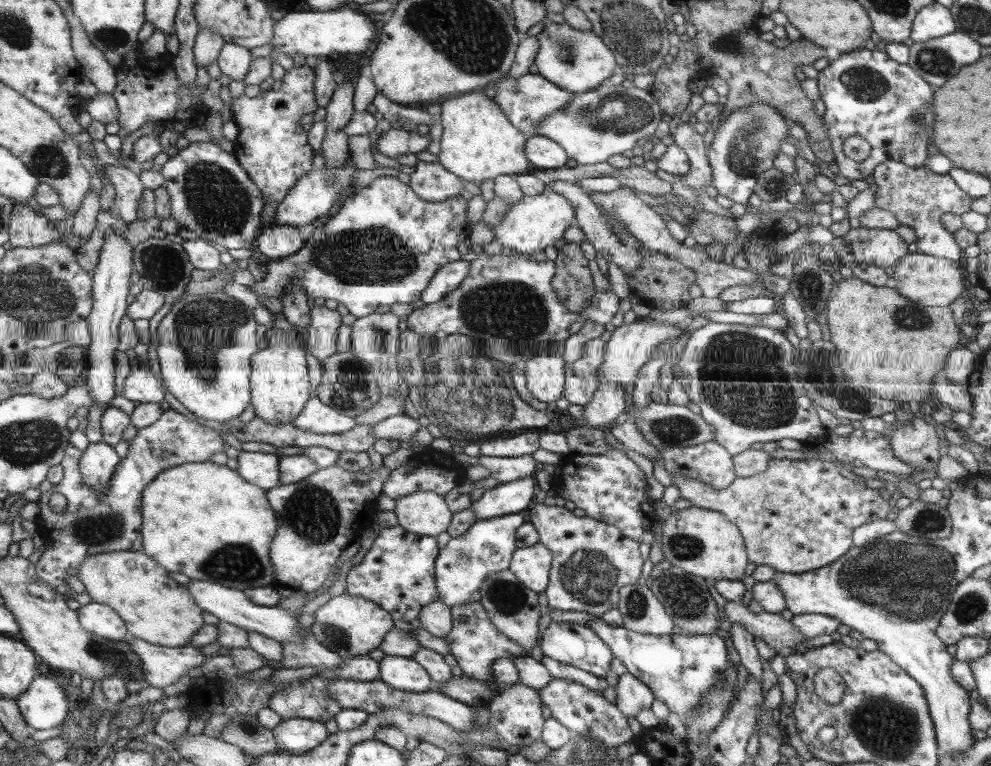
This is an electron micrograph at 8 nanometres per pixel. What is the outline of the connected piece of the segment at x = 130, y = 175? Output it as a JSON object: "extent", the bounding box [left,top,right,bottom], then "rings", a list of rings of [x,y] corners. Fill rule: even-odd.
{"extent":[105,164,144,223],"rings":[[[124,164],[105,166],[105,173],[116,190],[116,199],[112,212],[125,223],[137,220],[137,204],[144,187],[139,181],[139,173],[134,169],[127,169]]]}

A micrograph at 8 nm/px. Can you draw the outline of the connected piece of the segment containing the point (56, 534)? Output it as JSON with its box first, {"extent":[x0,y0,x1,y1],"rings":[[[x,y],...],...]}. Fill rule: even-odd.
{"extent":[33,408,225,598],"rings":[[[169,408],[163,411],[158,421],[154,425],[147,426],[143,429],[137,429],[133,438],[128,440],[129,448],[126,452],[126,457],[123,458],[122,464],[118,466],[118,470],[112,486],[108,492],[99,493],[96,490],[89,488],[83,482],[82,471],[80,470],[80,460],[85,454],[85,451],[90,445],[87,440],[87,434],[83,430],[75,430],[70,436],[70,445],[66,450],[66,458],[62,460],[64,467],[64,479],[61,484],[52,485],[52,487],[41,494],[39,501],[33,508],[33,522],[36,526],[36,531],[40,532],[43,542],[46,546],[41,558],[35,564],[38,568],[38,575],[41,581],[45,581],[56,593],[61,593],[65,598],[70,596],[65,595],[71,591],[67,587],[67,576],[78,576],[78,568],[82,565],[85,558],[91,555],[110,553],[115,551],[128,550],[131,551],[131,542],[141,534],[142,513],[141,513],[141,496],[142,490],[156,477],[158,472],[166,468],[190,462],[203,462],[209,460],[211,454],[221,452],[222,444],[225,443],[217,432],[200,426],[196,422],[190,422],[183,415]],[[51,494],[63,494],[67,498],[67,507],[63,512],[57,513],[51,510],[49,506],[49,498]]]}

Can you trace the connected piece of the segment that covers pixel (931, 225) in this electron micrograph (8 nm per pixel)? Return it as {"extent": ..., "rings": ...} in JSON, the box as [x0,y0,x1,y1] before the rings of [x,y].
{"extent":[871,159,972,262],"rings":[[[893,159],[881,162],[871,175],[877,187],[873,207],[891,213],[900,226],[913,229],[917,252],[955,262],[963,259],[962,248],[953,233],[943,227],[939,219],[946,213],[960,216],[969,212],[972,199],[949,175],[934,174],[926,165],[911,168]]]}

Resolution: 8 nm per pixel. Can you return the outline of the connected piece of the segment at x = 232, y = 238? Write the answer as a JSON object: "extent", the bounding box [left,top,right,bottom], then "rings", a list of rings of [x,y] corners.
{"extent":[160,142,265,248],"rings":[[[212,142],[190,143],[175,156],[169,157],[161,166],[160,174],[163,178],[162,186],[169,196],[170,219],[175,221],[185,233],[195,234],[199,239],[209,243],[215,242],[223,248],[250,248],[255,240],[253,234],[261,226],[262,220],[259,220],[259,214],[262,214],[265,204],[262,194],[259,194],[258,188],[250,182],[249,176],[243,171],[235,155],[223,152]]]}

